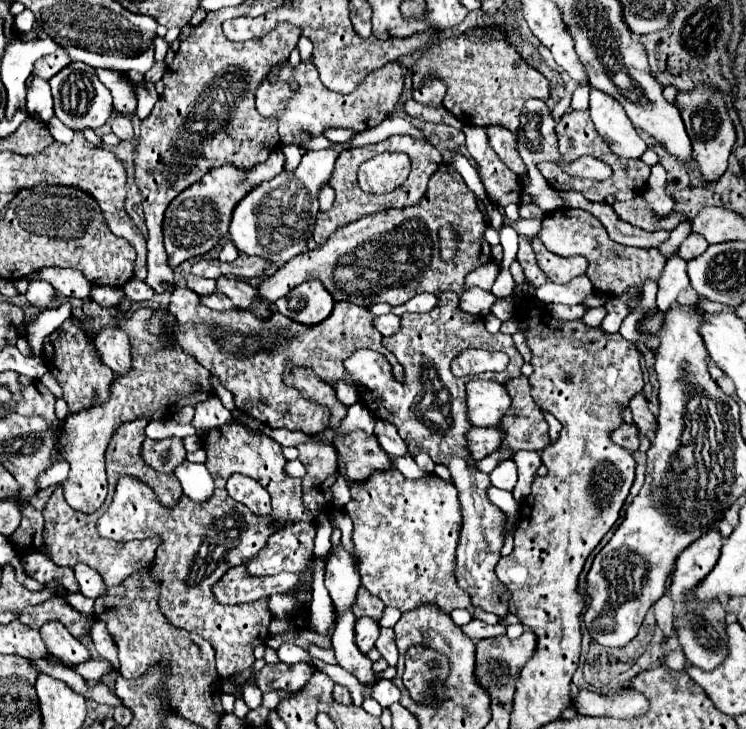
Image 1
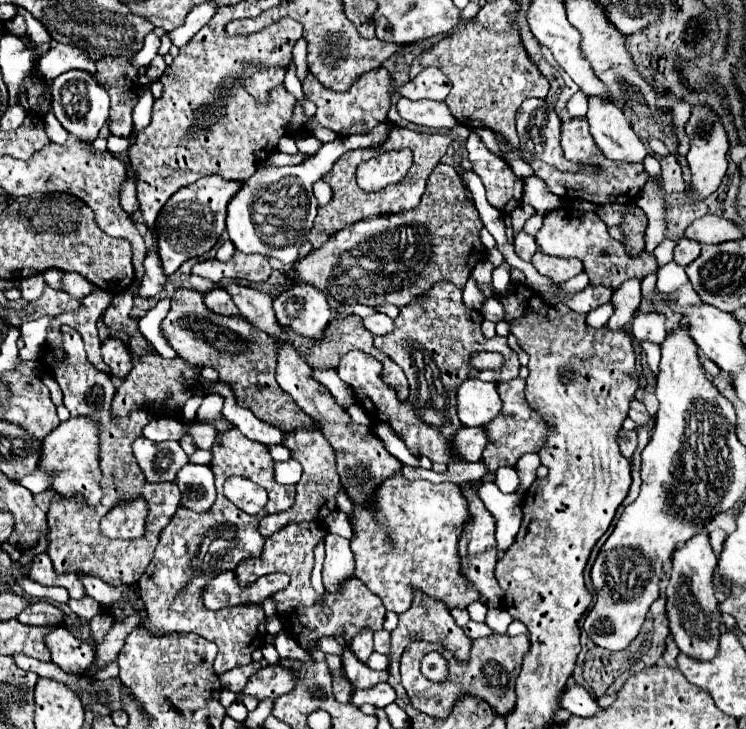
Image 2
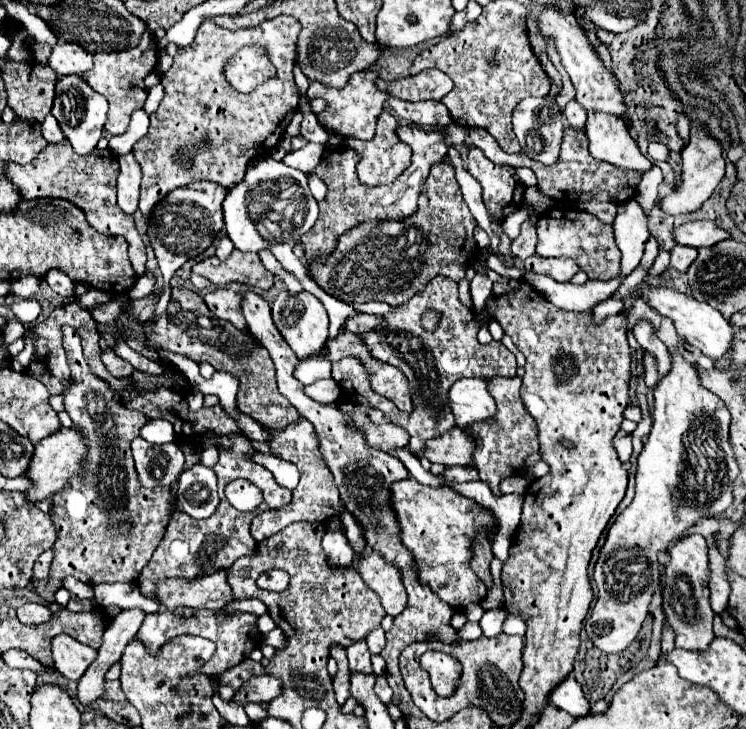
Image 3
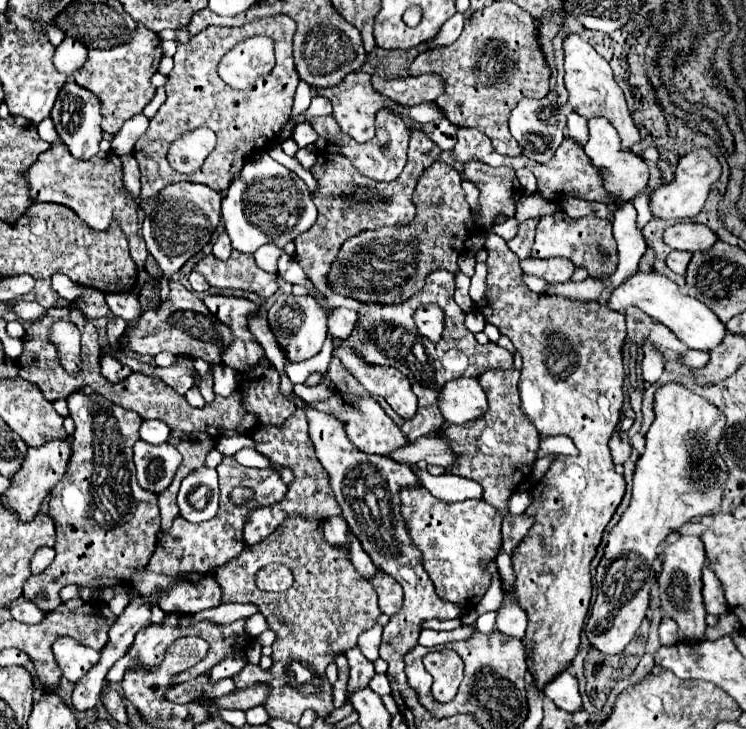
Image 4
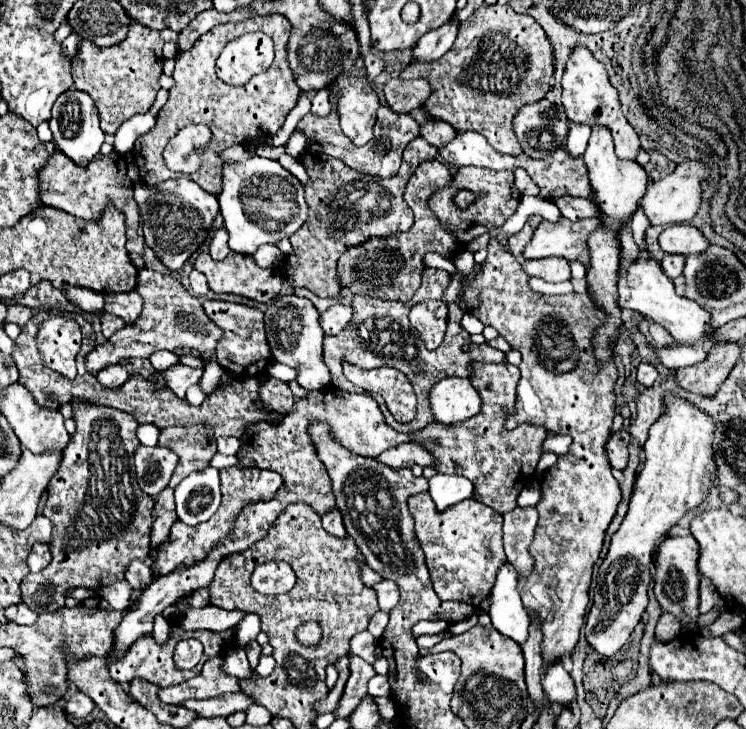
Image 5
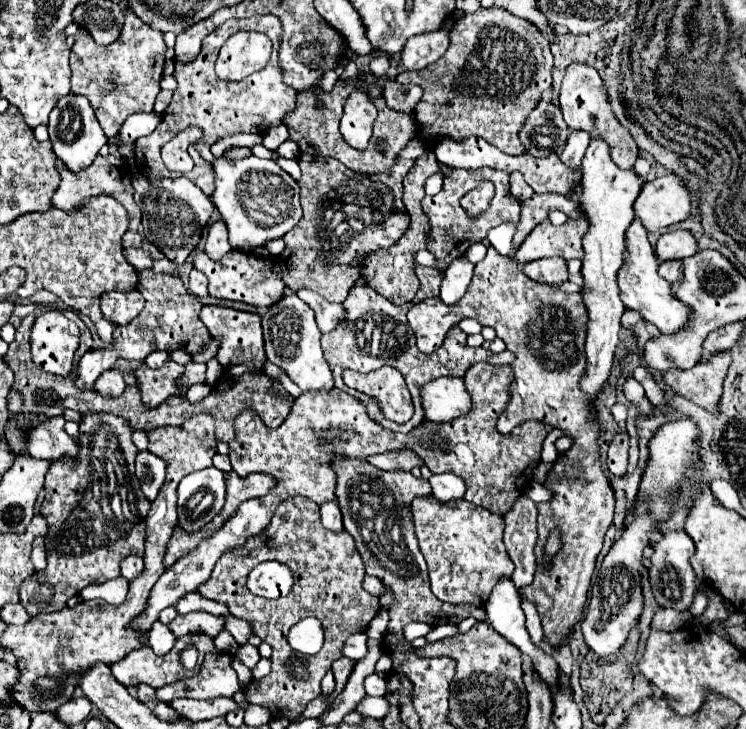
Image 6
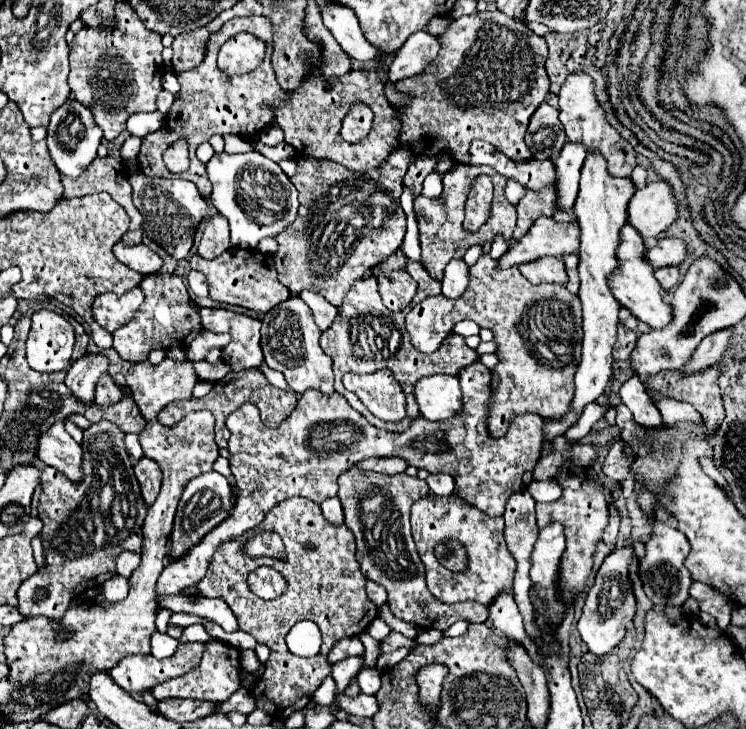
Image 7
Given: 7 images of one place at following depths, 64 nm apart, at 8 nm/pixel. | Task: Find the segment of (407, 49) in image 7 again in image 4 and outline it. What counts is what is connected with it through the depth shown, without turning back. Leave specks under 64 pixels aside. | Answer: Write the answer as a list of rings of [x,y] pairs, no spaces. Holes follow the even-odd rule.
[[[456,12],[448,22],[444,22],[440,32],[432,40],[426,42],[426,50],[436,50],[436,48],[442,48],[442,46],[448,46],[448,44],[456,42],[460,32],[462,32],[462,26],[464,26],[466,18],[470,18],[470,16],[464,16],[464,14]]]

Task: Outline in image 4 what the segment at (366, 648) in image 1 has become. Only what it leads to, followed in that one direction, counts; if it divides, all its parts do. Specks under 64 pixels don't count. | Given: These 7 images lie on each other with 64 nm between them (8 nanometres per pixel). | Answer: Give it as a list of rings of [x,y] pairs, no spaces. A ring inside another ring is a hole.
[[[358,648],[348,650],[346,658],[350,662],[350,682],[348,682],[348,700],[350,700],[352,692],[356,688],[366,688],[376,672],[374,672],[374,664],[368,662]]]

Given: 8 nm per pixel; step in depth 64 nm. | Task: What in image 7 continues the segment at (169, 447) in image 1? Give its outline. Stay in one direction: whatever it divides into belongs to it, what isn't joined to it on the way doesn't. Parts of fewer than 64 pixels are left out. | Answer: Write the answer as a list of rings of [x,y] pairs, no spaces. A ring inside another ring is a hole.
[[[142,458],[142,460],[134,466],[134,474],[136,474],[136,478],[138,478],[144,504],[146,504],[146,506],[154,504],[154,500],[156,500],[156,496],[158,496],[158,492],[160,492],[160,480],[162,480],[160,466],[158,466],[154,460]]]

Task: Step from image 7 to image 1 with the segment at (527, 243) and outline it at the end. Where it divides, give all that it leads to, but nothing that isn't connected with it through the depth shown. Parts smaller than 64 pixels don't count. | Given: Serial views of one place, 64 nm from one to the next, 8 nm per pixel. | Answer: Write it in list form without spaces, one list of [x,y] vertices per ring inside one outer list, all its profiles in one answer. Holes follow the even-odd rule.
[[[560,208],[546,214],[538,238],[550,252],[558,256],[584,256],[588,260],[586,276],[594,284],[594,290],[606,294],[608,298],[618,298],[628,288],[642,290],[642,282],[648,278],[658,280],[666,264],[664,256],[656,248],[644,250],[644,248],[630,248],[630,246],[612,242],[602,222],[584,210]]]

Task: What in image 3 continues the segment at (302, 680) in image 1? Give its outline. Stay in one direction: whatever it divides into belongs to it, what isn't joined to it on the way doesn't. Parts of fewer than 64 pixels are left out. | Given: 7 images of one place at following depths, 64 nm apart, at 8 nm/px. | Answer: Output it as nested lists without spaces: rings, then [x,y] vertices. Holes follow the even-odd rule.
[[[256,676],[256,678],[250,678],[242,688],[238,688],[232,700],[240,706],[246,706],[250,702],[256,702],[256,704],[270,702],[282,692],[280,684],[282,682],[274,676]]]

